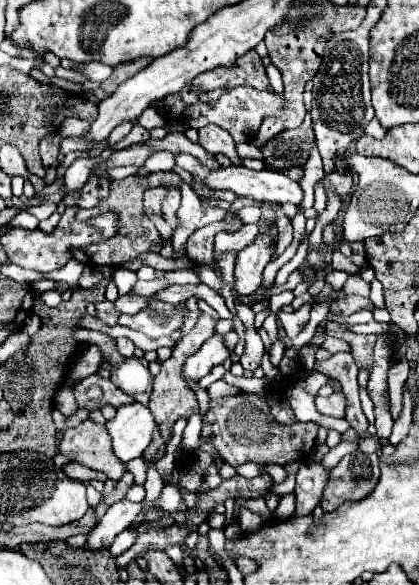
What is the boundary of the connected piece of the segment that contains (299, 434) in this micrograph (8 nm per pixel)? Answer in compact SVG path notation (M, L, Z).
M240 393L210 401L210 409L204 415L202 425L204 443L214 445L220 451L222 459L232 467L238 467L242 463L288 465L292 461L302 461L314 449L316 433L318 433L316 423L294 423L292 427L276 423L262 395L256 393Z

